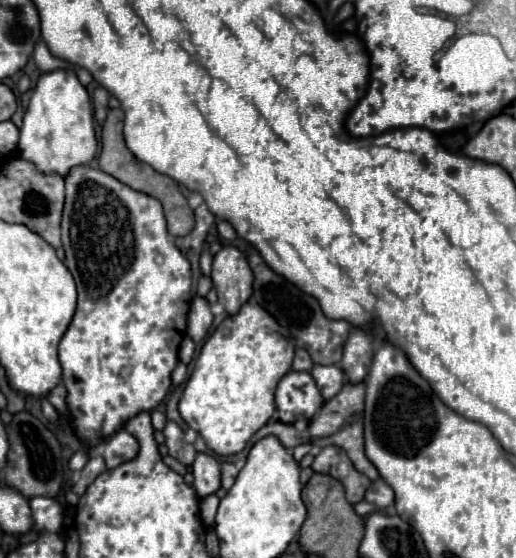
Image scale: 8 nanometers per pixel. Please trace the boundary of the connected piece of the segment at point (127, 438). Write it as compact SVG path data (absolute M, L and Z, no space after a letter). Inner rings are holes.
M120 429L116 435L112 435L104 445L102 445L102 457L108 465L108 469L114 469L138 455L138 441L134 435L130 435L126 429Z

